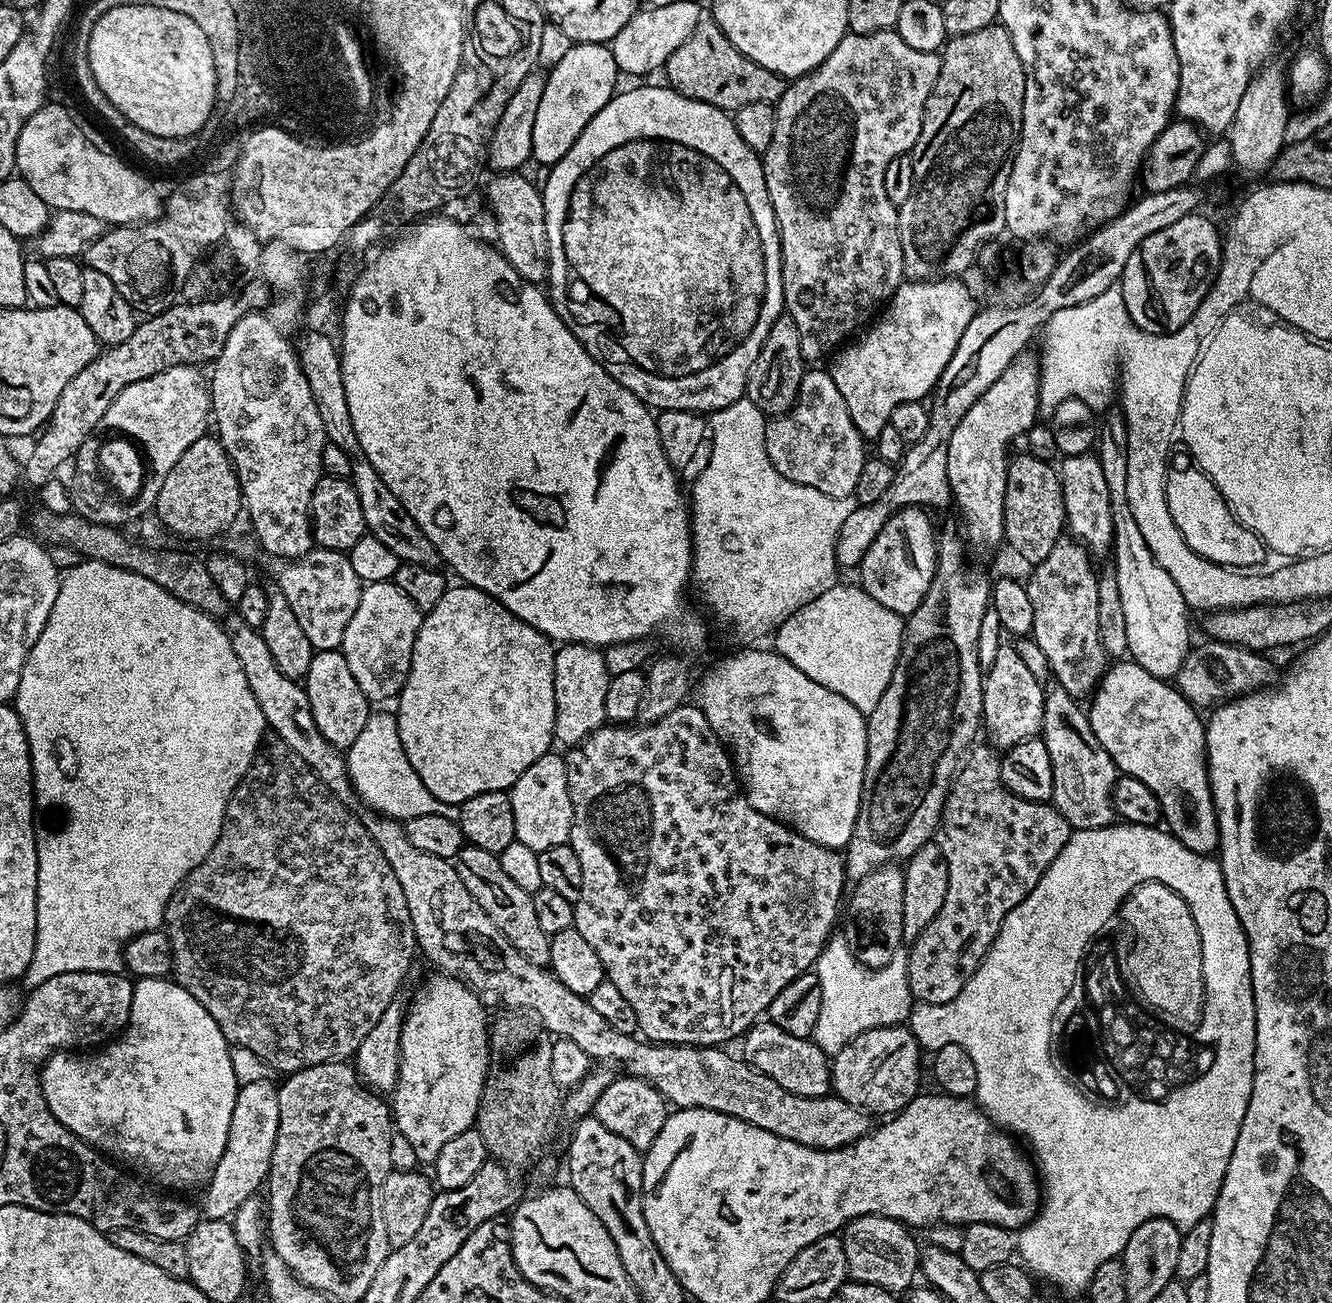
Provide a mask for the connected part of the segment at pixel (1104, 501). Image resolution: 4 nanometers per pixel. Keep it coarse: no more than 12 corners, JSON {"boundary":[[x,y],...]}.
{"boundary":[[1096,454],[1058,471],[1067,531],[1093,557],[1113,544],[1110,492]]}

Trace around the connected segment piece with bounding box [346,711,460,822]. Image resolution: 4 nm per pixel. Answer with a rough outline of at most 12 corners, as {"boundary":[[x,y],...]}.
{"boundary":[[373,711],[346,750],[352,787],[401,822],[459,821],[402,750],[391,711]]}

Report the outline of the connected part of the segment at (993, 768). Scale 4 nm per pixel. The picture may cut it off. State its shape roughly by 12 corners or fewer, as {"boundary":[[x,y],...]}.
{"boundary":[[987,742],[936,829],[946,902],[907,949],[913,1001],[958,998],[1073,828]]}

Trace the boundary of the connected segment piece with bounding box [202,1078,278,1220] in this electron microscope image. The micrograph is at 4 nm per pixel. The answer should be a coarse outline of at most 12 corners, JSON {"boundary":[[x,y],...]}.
{"boundary":[[277,1085],[237,1087],[226,1150],[207,1181],[209,1220],[265,1187]]}

